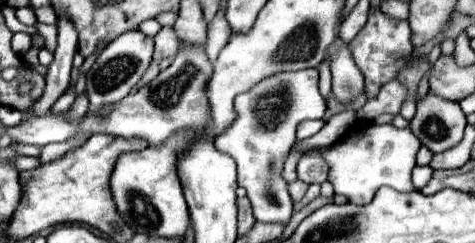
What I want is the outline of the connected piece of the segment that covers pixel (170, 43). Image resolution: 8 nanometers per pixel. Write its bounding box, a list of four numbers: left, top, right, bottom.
[139,26,181,86]

